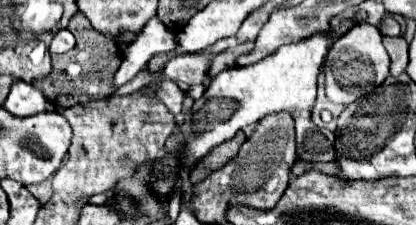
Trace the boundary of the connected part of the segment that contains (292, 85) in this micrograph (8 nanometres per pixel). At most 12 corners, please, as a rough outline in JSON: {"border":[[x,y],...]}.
{"border":[[356,23],[222,71],[168,137],[156,191],[268,113],[296,121],[296,153],[334,161],[312,121],[328,49]]}

